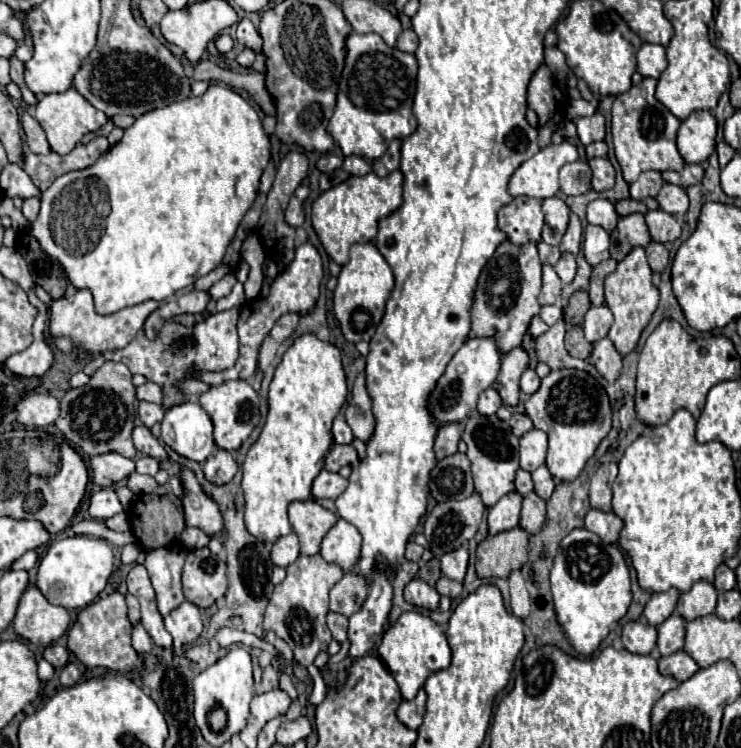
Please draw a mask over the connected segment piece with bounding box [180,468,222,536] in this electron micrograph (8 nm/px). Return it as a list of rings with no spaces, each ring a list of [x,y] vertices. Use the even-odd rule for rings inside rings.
[[[184,468],[180,472],[180,478],[182,478],[182,486],[184,486],[182,506],[184,506],[184,514],[186,514],[186,526],[200,528],[208,536],[218,534],[222,530],[222,514],[218,512],[218,504],[214,504],[214,500],[210,500],[202,492],[192,470]]]

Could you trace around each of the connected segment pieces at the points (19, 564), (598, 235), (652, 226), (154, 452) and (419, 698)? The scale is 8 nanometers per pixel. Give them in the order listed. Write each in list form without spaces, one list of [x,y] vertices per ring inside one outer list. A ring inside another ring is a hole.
[[[30,550],[30,552],[26,552],[20,560],[16,560],[16,562],[12,564],[12,568],[24,568],[24,570],[30,570],[36,562],[38,562],[38,554],[36,554],[34,550]]]
[[[588,224],[584,230],[584,258],[586,258],[586,262],[590,266],[596,266],[596,264],[608,260],[610,258],[608,246],[610,246],[608,232],[604,228]]]
[[[654,210],[654,212],[648,212],[644,218],[646,218],[648,230],[654,242],[666,244],[666,242],[674,242],[676,238],[680,238],[680,224],[668,212]]]
[[[142,424],[136,426],[134,432],[132,432],[132,436],[134,436],[134,446],[136,446],[136,450],[140,450],[142,454],[152,456],[152,458],[158,458],[158,460],[168,458],[164,446],[160,446],[160,442],[150,434],[150,430],[148,430],[146,426],[142,426]]]
[[[418,690],[414,700],[402,700],[400,702],[400,706],[396,710],[396,716],[410,730],[418,730],[420,724],[422,724],[424,712],[426,712],[426,692]]]

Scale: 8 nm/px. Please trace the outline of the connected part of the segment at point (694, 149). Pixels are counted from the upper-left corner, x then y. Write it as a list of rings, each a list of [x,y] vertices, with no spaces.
[[[692,112],[678,128],[678,152],[686,164],[700,164],[714,152],[716,138],[716,118],[708,112]]]

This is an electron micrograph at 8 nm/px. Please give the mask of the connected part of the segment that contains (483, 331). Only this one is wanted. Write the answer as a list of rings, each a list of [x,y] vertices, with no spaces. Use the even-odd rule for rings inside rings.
[[[508,240],[502,242],[478,278],[474,302],[470,308],[472,328],[468,338],[494,338],[502,354],[518,348],[530,326],[530,320],[540,312],[540,286],[542,262],[538,258],[536,244],[524,244],[522,248],[514,248],[514,244],[510,244]]]

